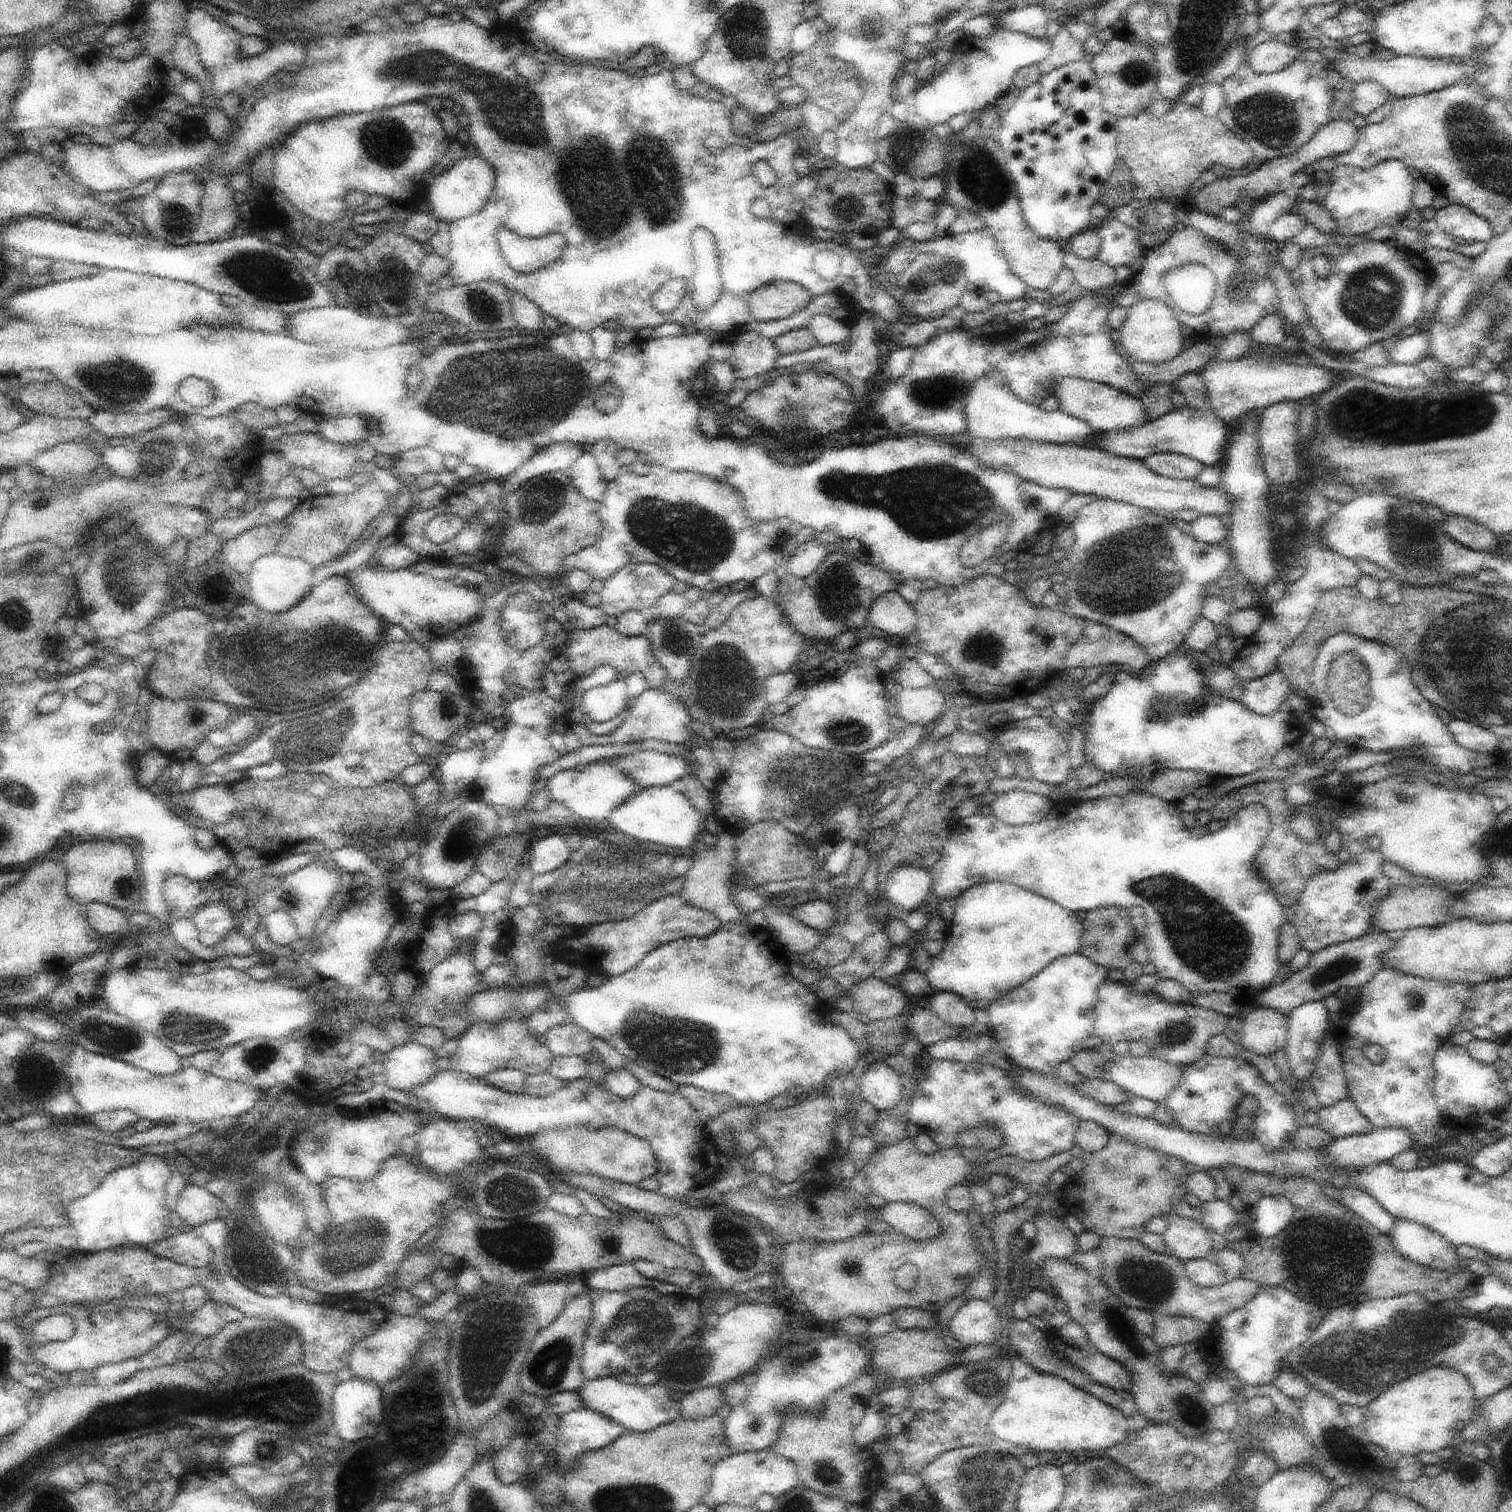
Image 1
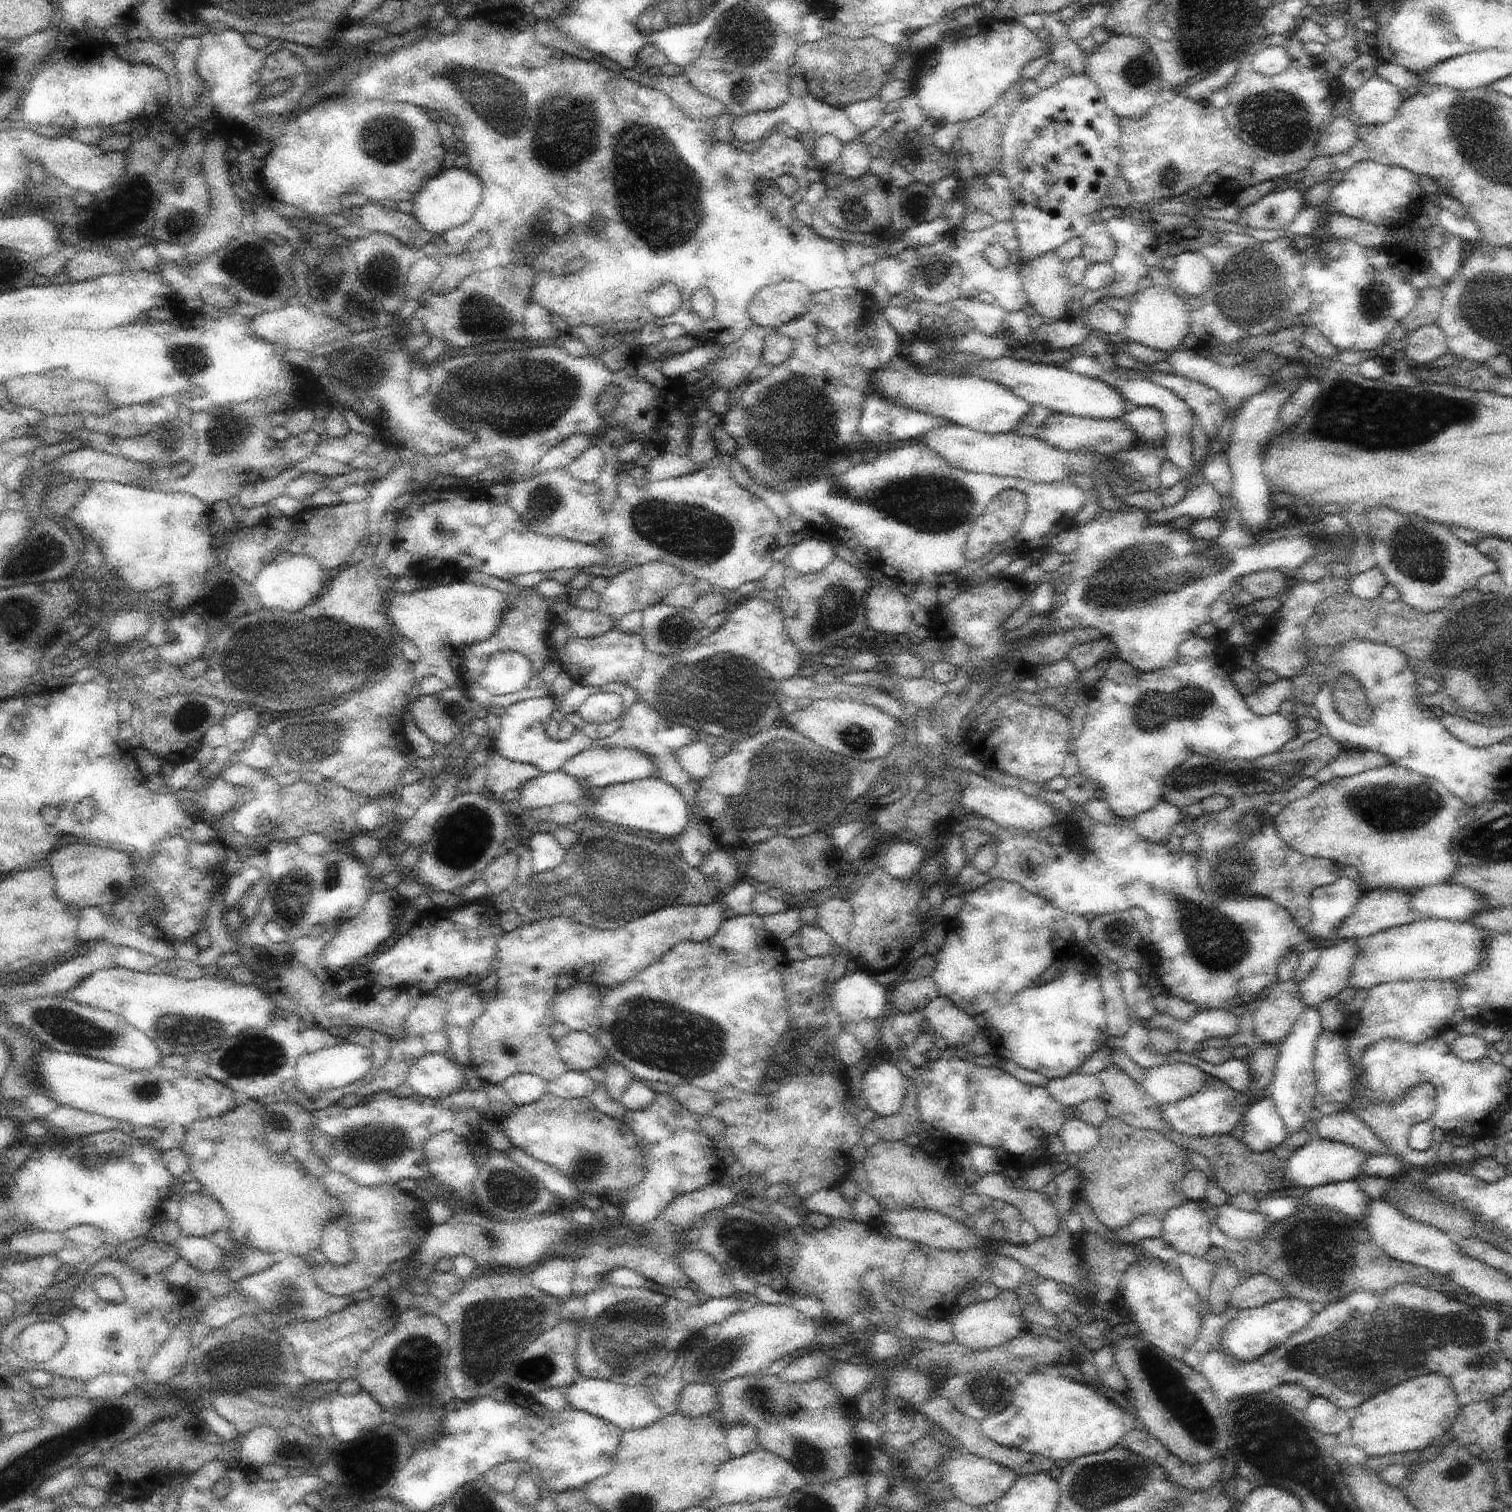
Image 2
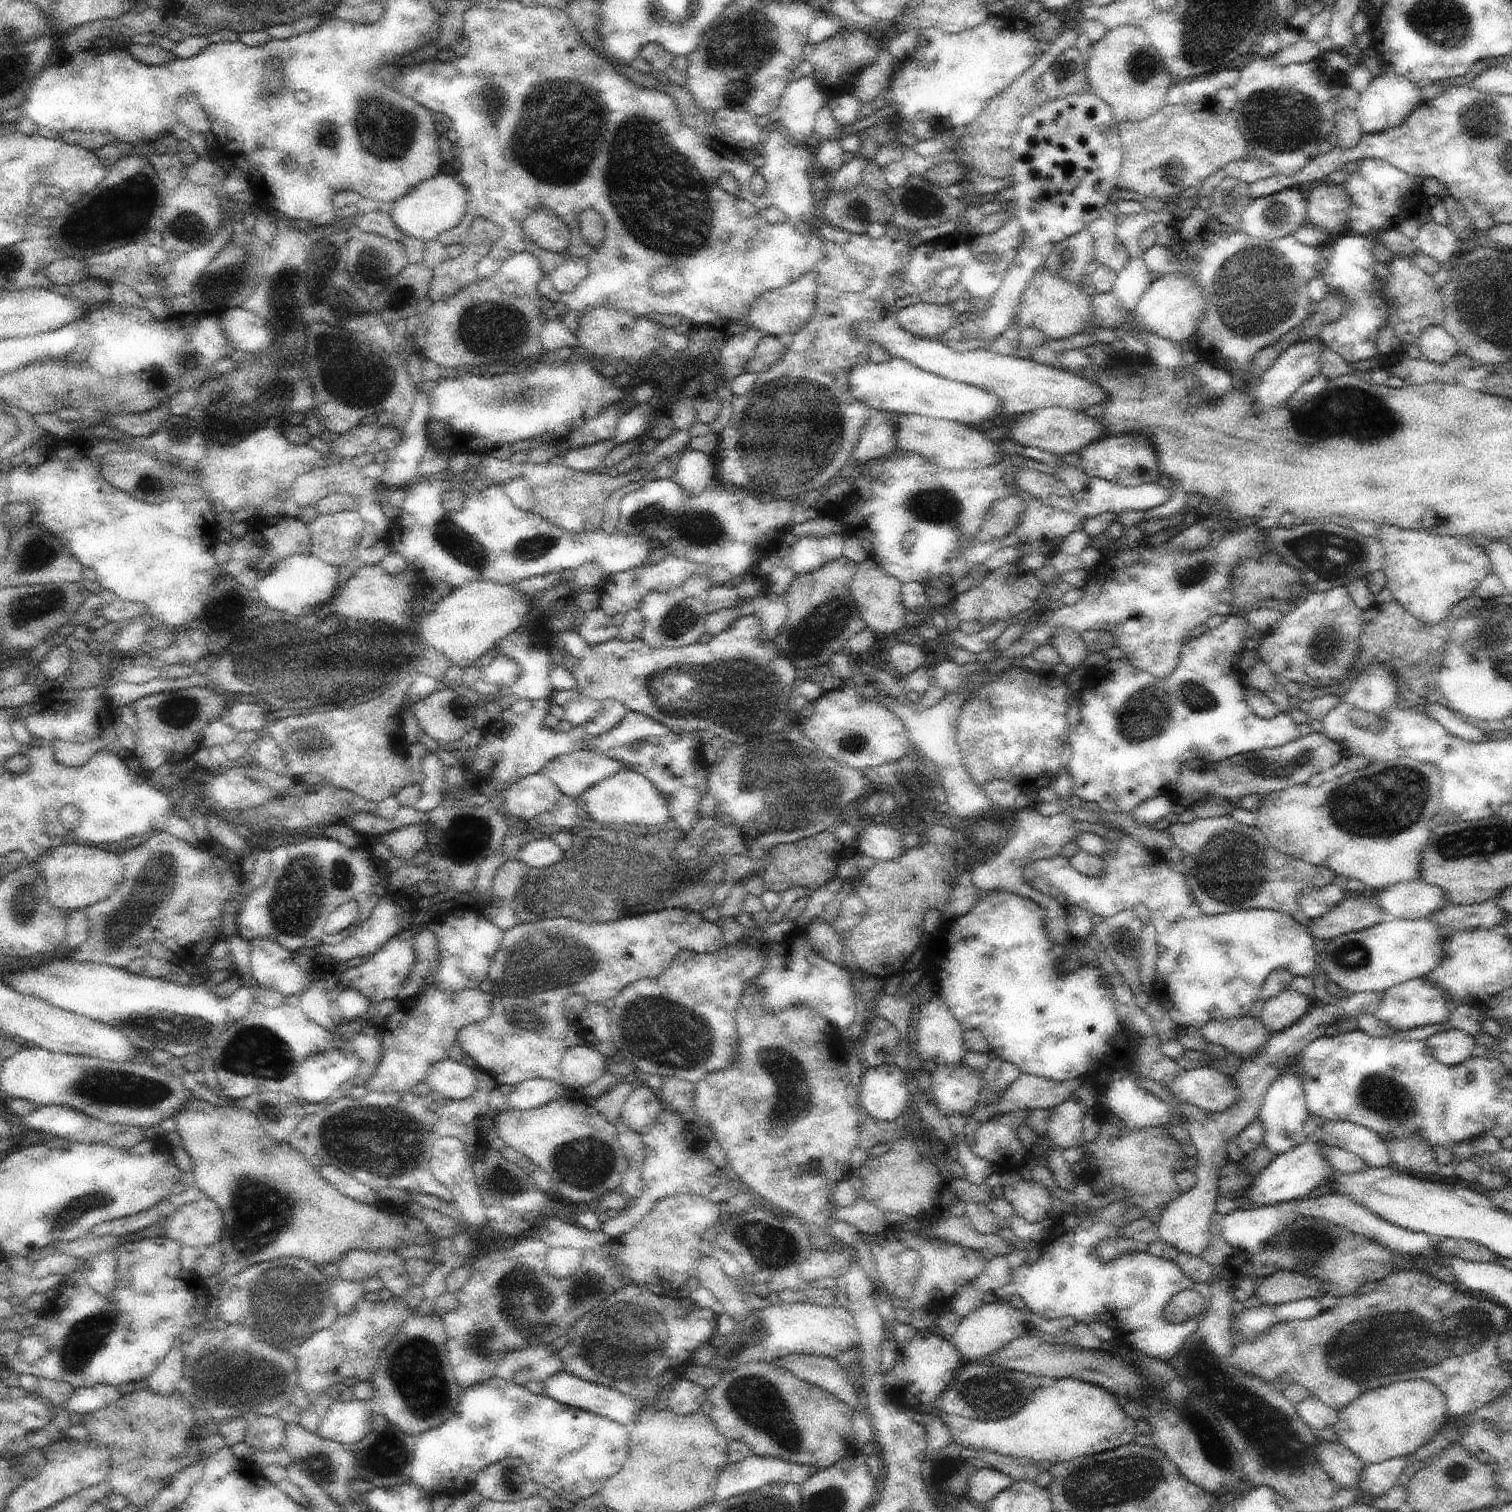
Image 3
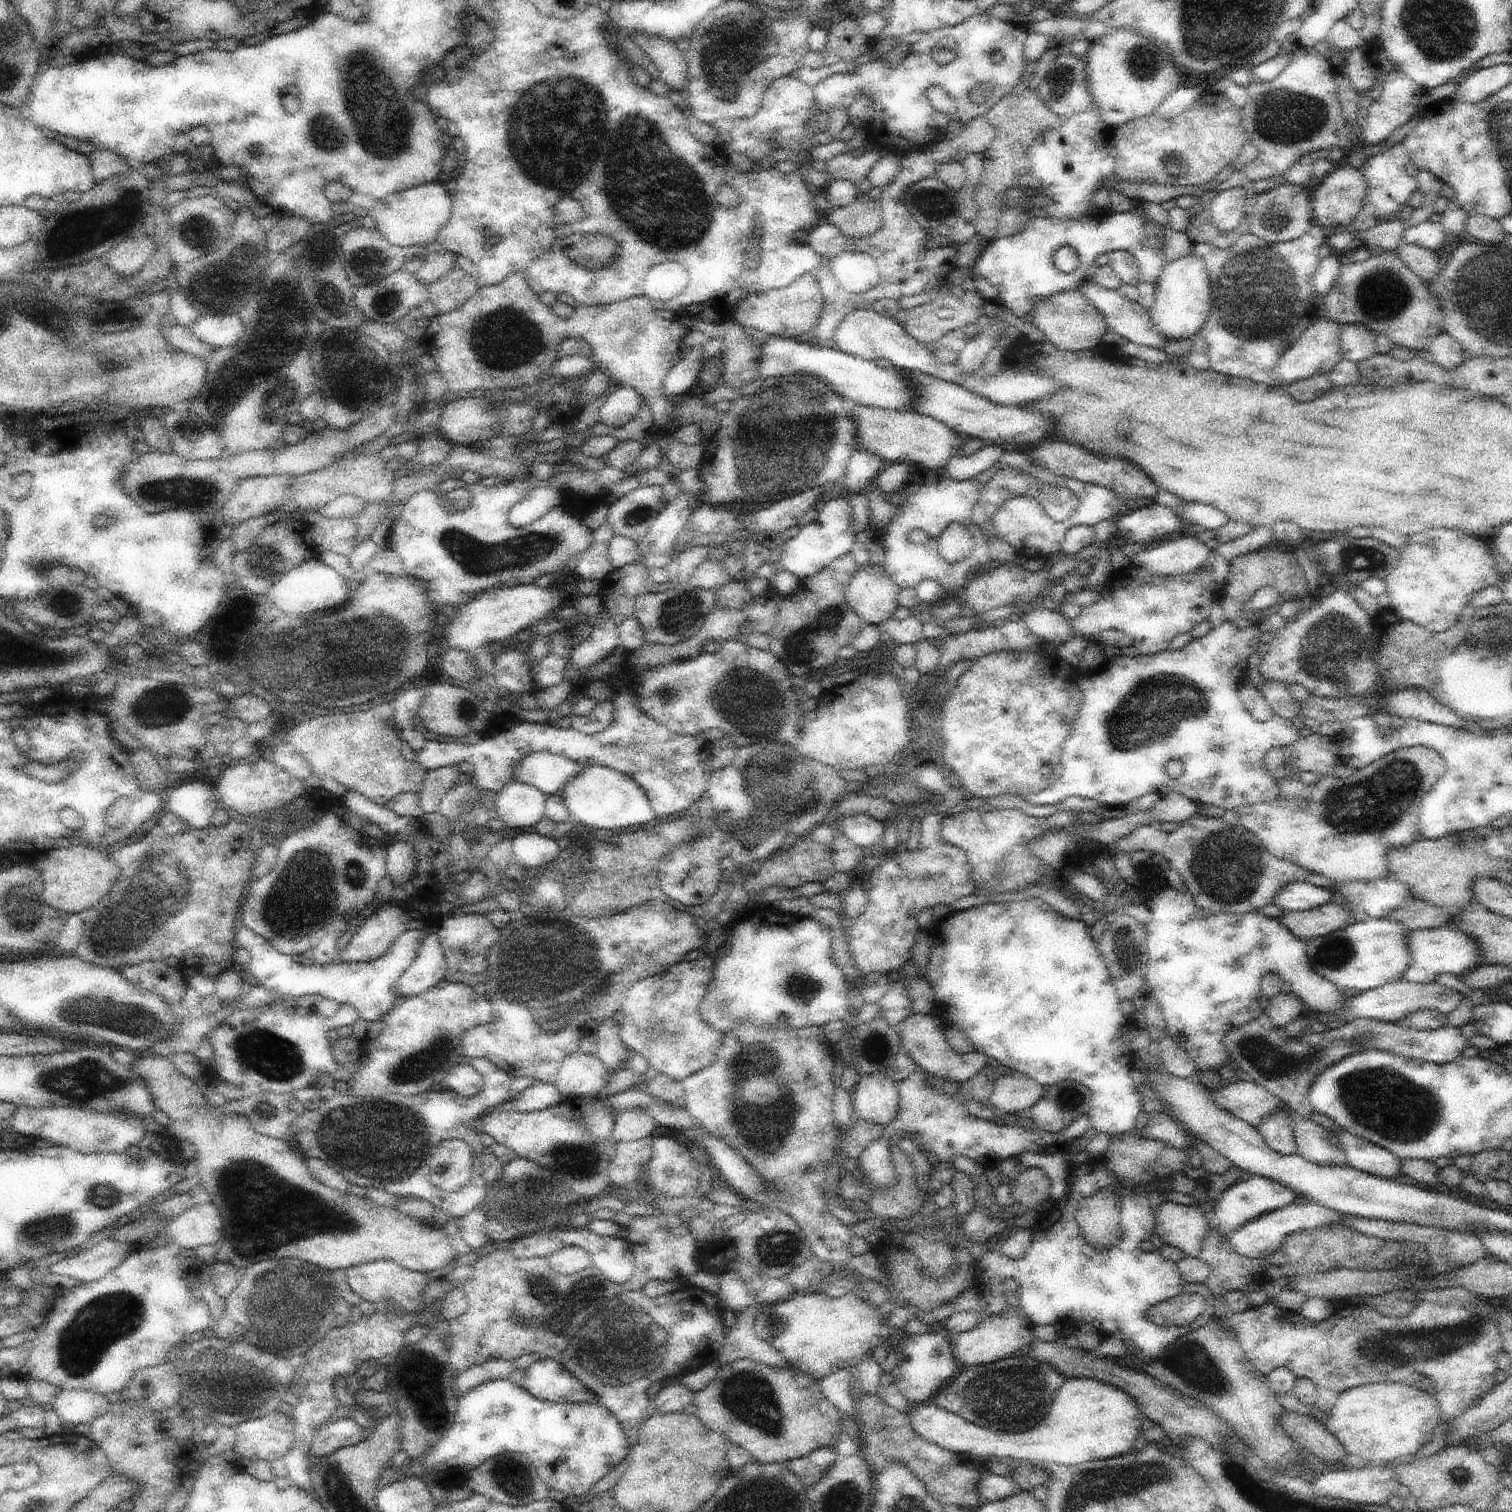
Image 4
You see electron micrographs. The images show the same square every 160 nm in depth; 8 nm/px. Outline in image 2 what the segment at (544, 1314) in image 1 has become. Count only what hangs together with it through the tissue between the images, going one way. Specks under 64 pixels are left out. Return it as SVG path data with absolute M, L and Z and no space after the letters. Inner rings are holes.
M554 1256L538 1265L531 1281L542 1292L563 1299L571 1295L575 1279L575 1264L577 1261L570 1257Z

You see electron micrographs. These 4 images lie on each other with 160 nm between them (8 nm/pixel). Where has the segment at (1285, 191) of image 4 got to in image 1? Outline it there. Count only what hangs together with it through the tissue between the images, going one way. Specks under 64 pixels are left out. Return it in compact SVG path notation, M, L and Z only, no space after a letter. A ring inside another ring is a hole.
M1287 191L1271 194L1251 212L1242 230L1255 235L1265 235L1272 223L1286 213L1295 212L1297 192Z

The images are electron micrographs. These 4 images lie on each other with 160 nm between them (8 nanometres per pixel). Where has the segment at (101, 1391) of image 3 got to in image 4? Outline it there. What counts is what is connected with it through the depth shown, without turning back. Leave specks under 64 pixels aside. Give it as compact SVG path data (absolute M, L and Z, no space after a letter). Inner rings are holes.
M61 1389L50 1408L56 1411L63 1425L74 1428L78 1424L91 1424L96 1418L103 1416L111 1408L111 1404L106 1396L90 1390Z

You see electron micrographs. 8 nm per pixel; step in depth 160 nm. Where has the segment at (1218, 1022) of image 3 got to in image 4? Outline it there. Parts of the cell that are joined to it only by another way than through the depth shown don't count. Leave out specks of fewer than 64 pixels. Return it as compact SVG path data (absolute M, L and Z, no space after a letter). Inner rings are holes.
M1267 1012L1261 1013L1252 1022L1233 1028L1224 1038L1224 1044L1236 1068L1248 1073L1250 1080L1280 1097L1307 1119L1315 1112L1309 1101L1309 1092L1316 1078L1347 1056L1378 1049L1406 1058L1446 1064L1459 1057L1468 1046L1467 1038L1458 1027L1446 1025L1436 1030L1418 1030L1370 1017L1343 1022L1337 1029L1330 1028L1319 1033L1308 1030L1301 1032L1299 1037L1289 1037L1285 1028L1277 1027Z

